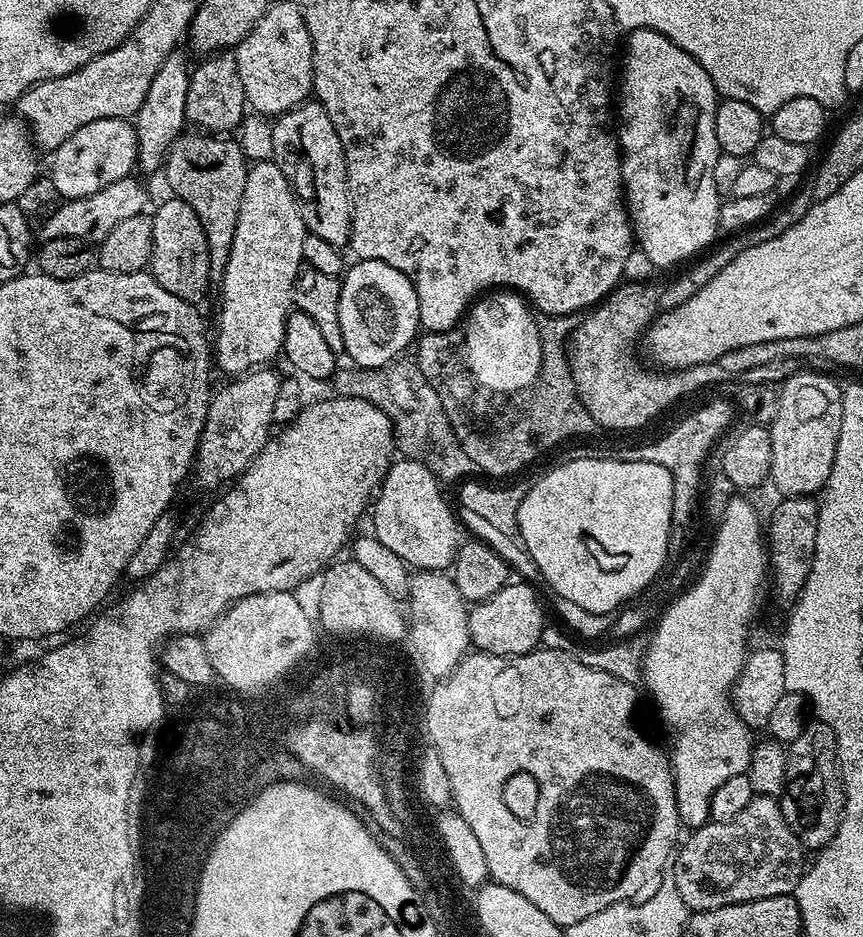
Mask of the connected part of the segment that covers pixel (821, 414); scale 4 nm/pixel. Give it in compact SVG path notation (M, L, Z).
M803 370L784 381L779 389L780 401L778 414L774 414L768 428L770 446L772 447L771 483L776 483L781 497L811 496L815 497L823 489L830 478L830 470L834 470L834 454L838 446L838 438L842 430L842 402L844 394L841 385L836 385L820 370Z

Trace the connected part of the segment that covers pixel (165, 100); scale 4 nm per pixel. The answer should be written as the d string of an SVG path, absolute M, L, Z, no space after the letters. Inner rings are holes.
M183 50L172 52L158 66L158 74L154 74L154 82L150 82L150 90L146 90L146 98L137 110L134 123L138 138L139 171L159 173L164 167L168 149L179 138L186 128L186 90L192 77L192 68L188 64L189 53Z

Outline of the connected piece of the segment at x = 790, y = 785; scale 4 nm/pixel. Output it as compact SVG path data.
M813 719L794 738L794 742L787 745L788 761L786 762L786 786L783 796L779 797L780 809L794 834L800 839L801 845L808 850L819 850L827 846L838 830L840 820L844 817L844 785L840 783L840 773L836 762L836 739L834 730L823 724L821 720Z

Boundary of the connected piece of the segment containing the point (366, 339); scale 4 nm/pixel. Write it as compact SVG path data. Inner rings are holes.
M356 260L340 281L338 322L342 322L344 352L358 367L384 367L391 360L409 351L420 328L418 294L394 266L377 260Z

